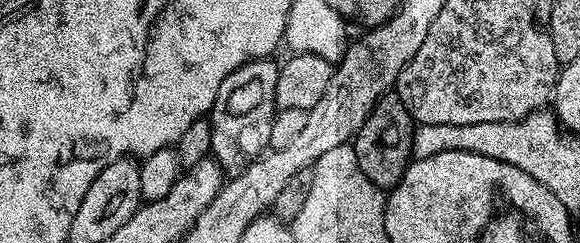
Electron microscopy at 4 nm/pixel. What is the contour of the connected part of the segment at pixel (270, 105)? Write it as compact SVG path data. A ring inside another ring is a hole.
M272 58L252 59L239 69L231 72L219 85L219 93L215 97L215 105L207 118L211 125L211 158L221 166L226 176L232 177L243 173L260 155L264 155L269 147L271 137L271 121L279 108L275 101L275 81L278 64Z

